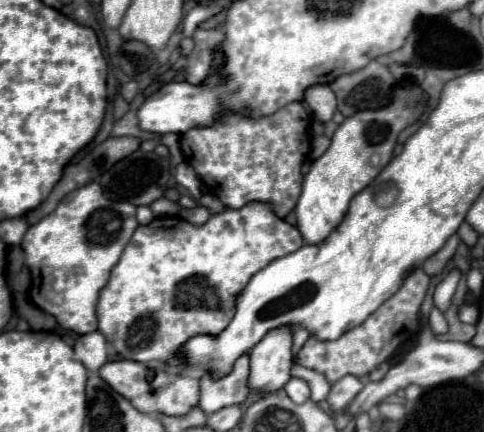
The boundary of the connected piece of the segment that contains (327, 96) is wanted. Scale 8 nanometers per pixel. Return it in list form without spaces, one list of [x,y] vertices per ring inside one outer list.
[[[313,85],[305,91],[305,99],[303,103],[311,109],[313,117],[321,123],[327,123],[333,113],[335,113],[335,107],[337,107],[337,101],[335,101],[335,95],[333,91],[327,87],[327,85]]]

